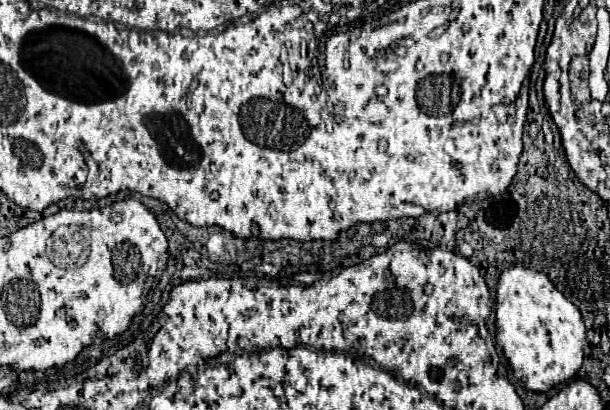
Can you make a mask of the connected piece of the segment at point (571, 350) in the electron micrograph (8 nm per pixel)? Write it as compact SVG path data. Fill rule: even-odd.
M515 265L511 269L505 269L499 277L497 285L497 341L503 347L503 355L507 357L513 377L525 385L525 389L535 393L547 393L555 385L569 381L583 363L583 345L585 345L585 323L581 319L579 309L563 297L555 289L555 285L549 281L545 273L525 269L521 265Z

